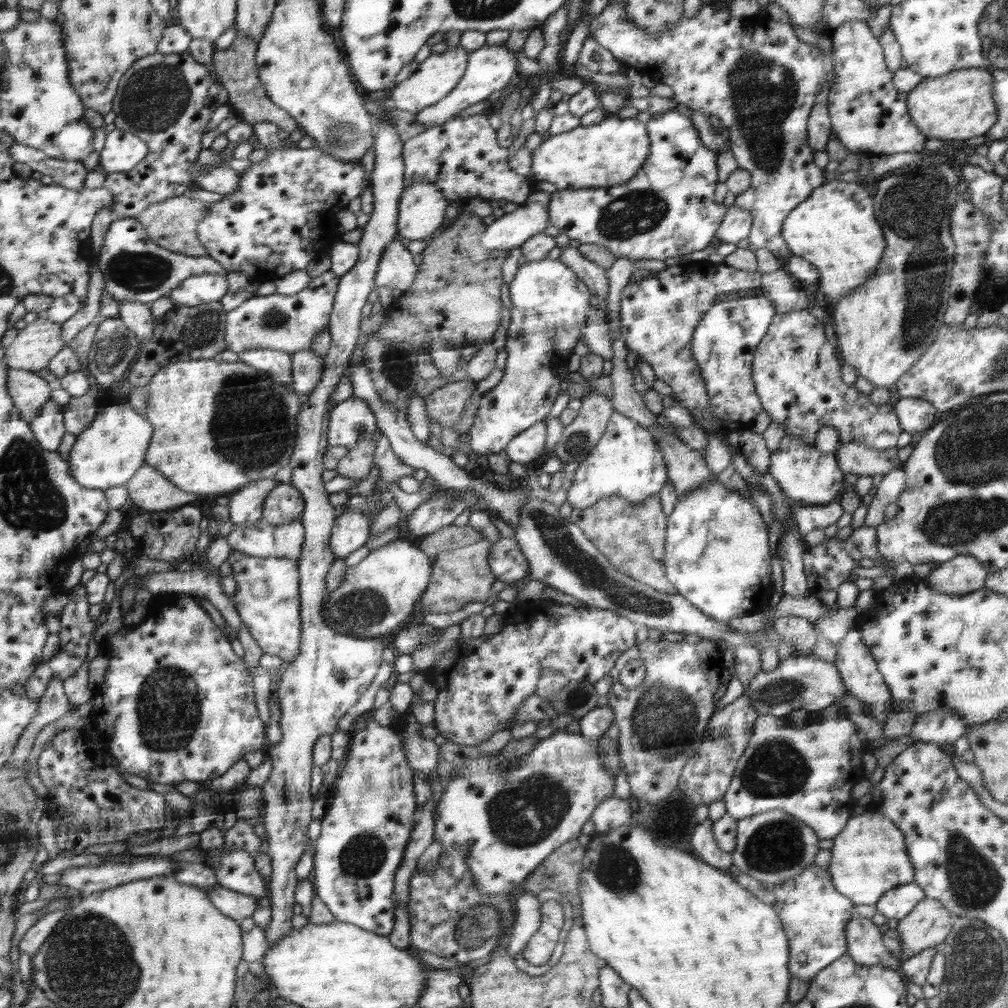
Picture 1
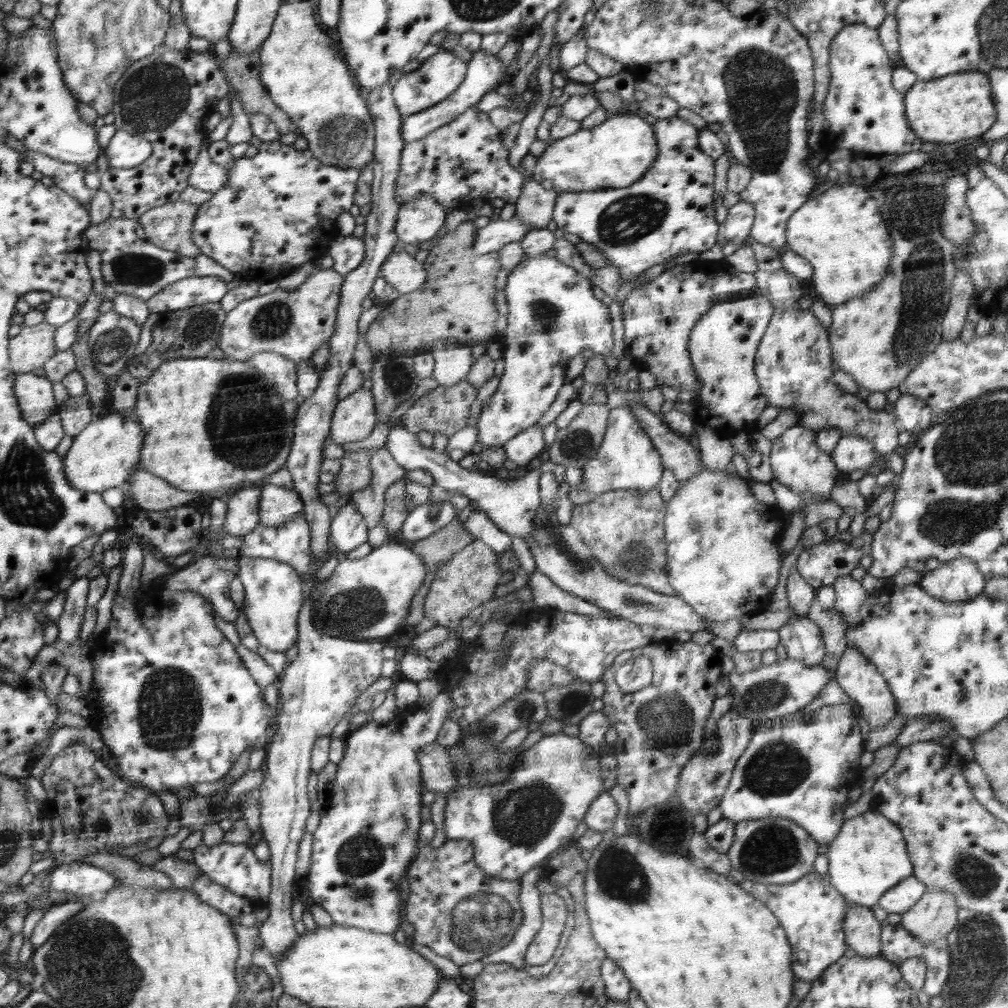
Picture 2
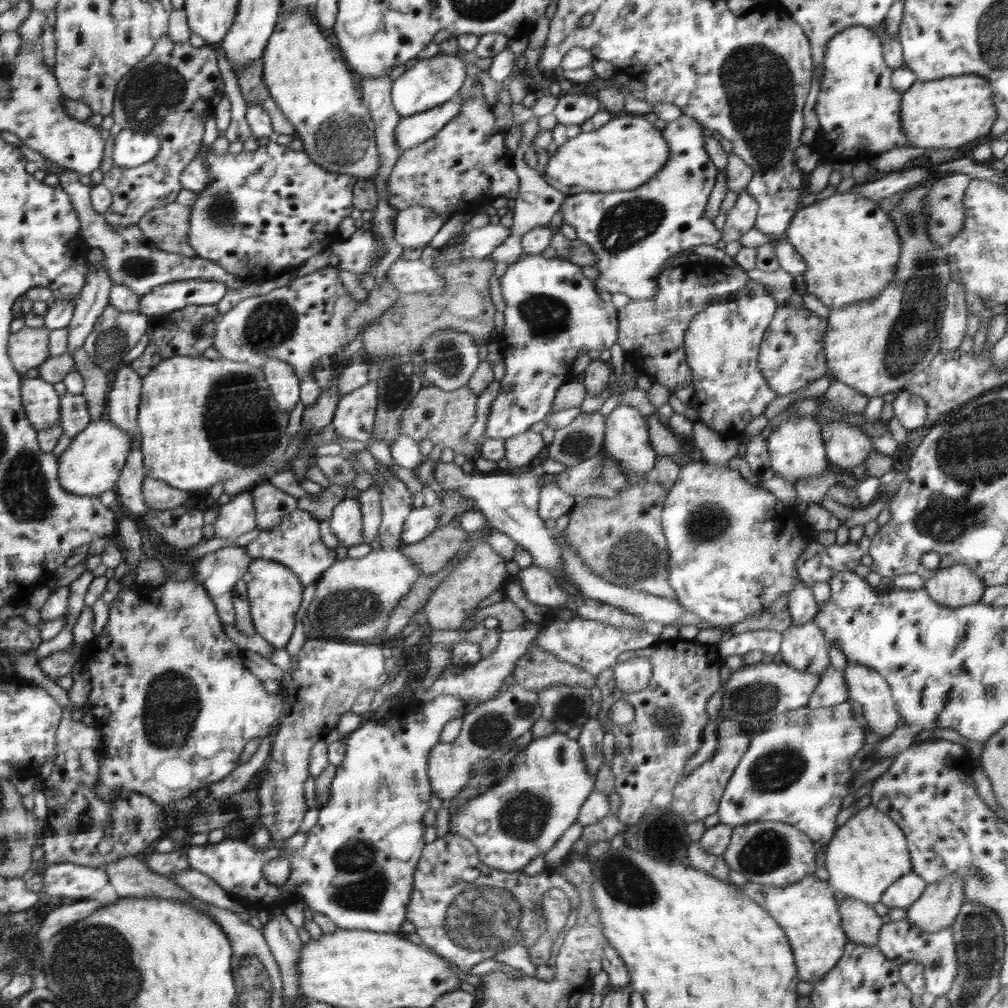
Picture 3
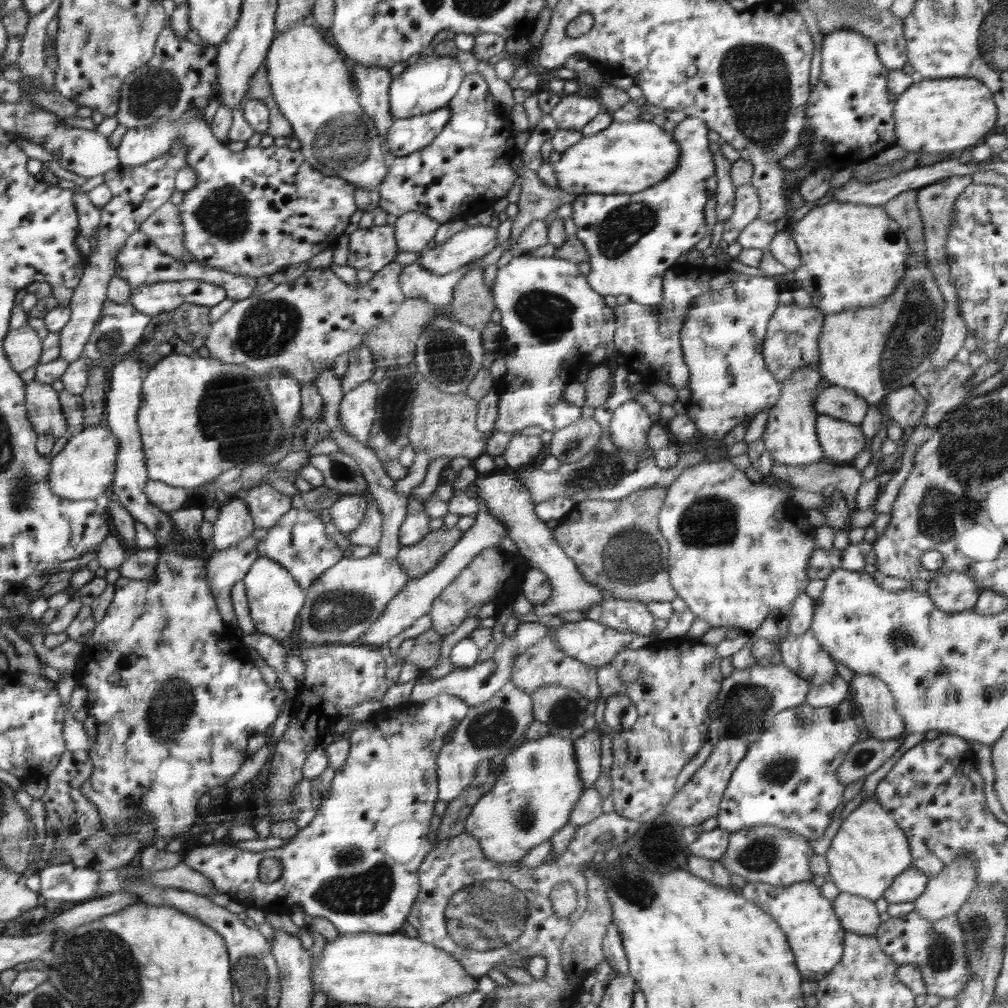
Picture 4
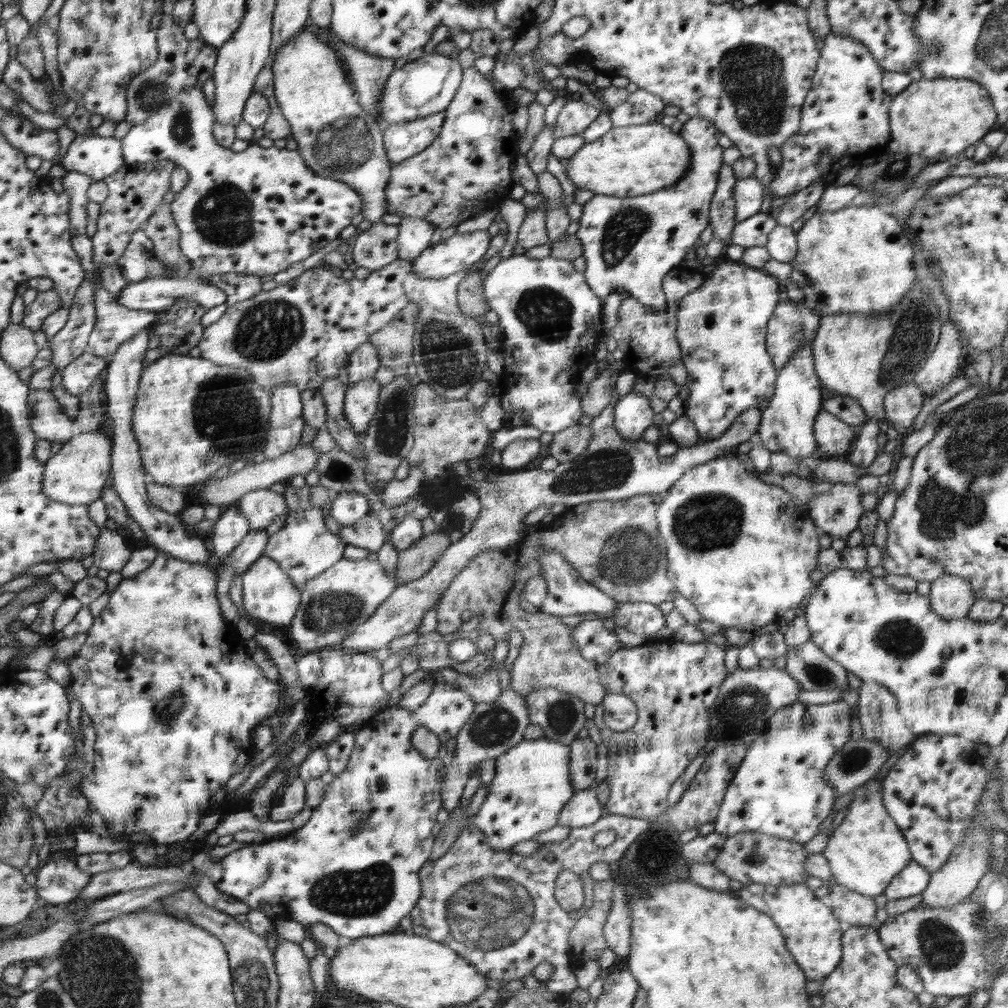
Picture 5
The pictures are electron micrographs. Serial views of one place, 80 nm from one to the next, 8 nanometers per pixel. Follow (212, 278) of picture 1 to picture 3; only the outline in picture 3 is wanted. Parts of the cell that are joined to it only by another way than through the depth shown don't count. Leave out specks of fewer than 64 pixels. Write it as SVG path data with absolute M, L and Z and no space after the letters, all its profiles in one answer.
M206 279L169 282L141 296L138 312L153 319L191 305L216 305L227 289L220 281Z

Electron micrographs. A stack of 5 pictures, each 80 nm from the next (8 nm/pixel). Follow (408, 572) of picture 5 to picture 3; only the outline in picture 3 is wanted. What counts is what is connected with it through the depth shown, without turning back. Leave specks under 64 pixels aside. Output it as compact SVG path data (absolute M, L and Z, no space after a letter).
M453 519L420 542L402 544L400 550L419 568L422 575L428 576L446 567L457 556L466 539L468 533L461 528L460 519Z

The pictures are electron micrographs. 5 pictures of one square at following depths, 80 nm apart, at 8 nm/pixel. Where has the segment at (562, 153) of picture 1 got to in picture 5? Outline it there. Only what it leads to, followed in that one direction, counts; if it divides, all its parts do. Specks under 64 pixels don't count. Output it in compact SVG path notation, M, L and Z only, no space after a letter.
M661 122L612 127L594 143L585 142L577 154L568 159L567 177L576 189L605 196L642 196L660 192L678 184L689 170L692 152L689 143Z

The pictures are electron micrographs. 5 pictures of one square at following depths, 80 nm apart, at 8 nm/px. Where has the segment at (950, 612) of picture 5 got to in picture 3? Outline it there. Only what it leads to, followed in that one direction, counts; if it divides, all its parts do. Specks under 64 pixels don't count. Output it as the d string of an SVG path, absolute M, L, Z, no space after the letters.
M964 563L938 568L923 585L932 600L950 608L966 607L980 601L985 587L982 579Z

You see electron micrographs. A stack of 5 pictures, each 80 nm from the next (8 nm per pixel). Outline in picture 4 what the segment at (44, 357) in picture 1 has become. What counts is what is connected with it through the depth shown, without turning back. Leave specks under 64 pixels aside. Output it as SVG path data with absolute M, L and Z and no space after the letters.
M24 324L18 329L10 330L5 336L5 353L18 372L24 372L31 366L37 366L44 350L44 341L40 339L36 329Z

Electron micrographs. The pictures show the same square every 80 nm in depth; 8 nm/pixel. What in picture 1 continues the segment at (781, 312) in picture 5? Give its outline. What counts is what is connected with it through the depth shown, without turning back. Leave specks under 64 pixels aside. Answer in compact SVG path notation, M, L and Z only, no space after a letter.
M808 309L776 313L768 332L758 343L751 365L756 395L760 398L762 411L768 413L774 423L784 425L785 433L792 435L794 439L814 446L819 430L832 426L838 431L839 445L854 441L878 450L897 447L896 442L903 430L899 426L895 407L889 403L874 406L868 395L860 394L854 385L847 386L842 382L842 362L836 355L836 347L826 338L824 324Z

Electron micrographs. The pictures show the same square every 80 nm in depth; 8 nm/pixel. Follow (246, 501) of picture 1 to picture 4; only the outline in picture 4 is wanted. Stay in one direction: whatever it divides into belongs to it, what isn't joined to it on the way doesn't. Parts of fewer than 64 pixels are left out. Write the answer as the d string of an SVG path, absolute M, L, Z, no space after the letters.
M242 496L228 499L219 506L218 518L214 522L212 542L216 550L225 550L249 538L256 529L249 505Z

